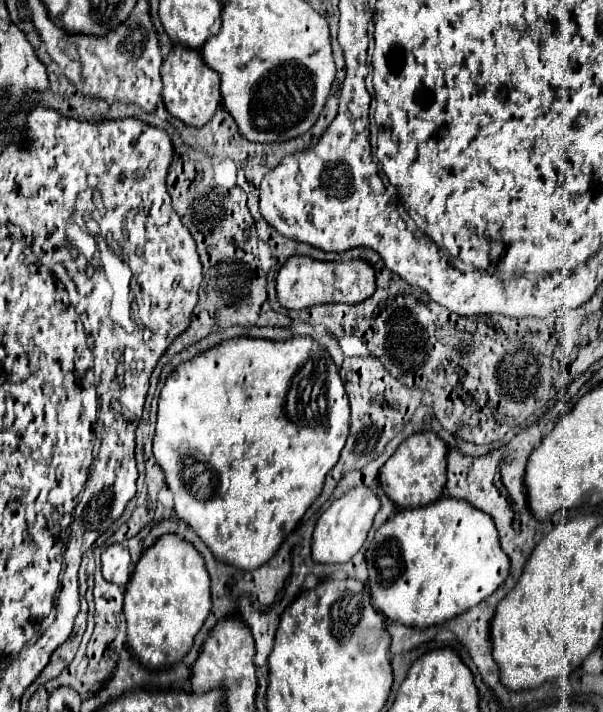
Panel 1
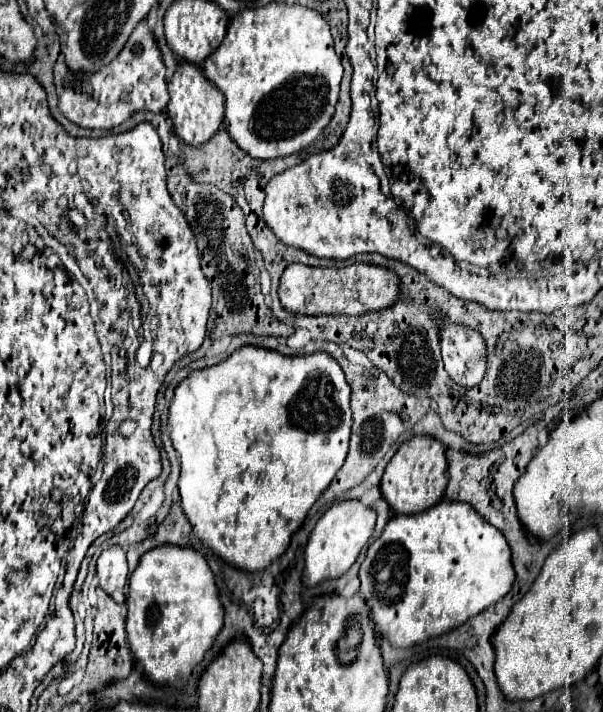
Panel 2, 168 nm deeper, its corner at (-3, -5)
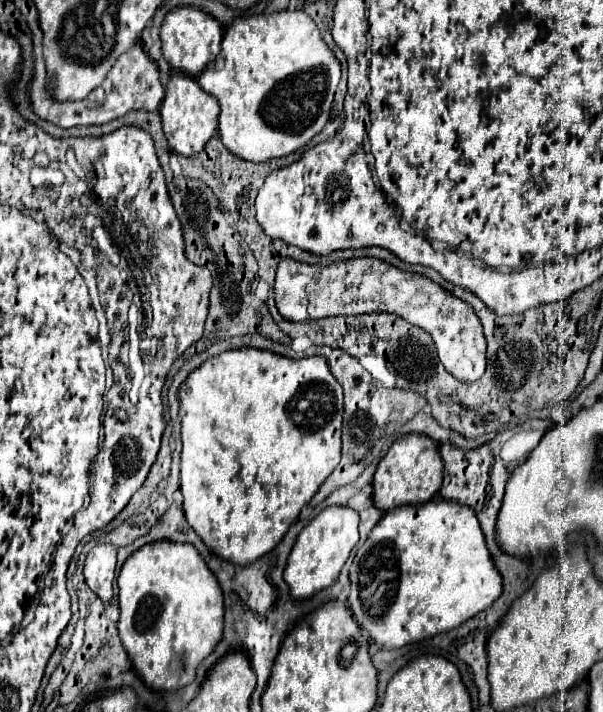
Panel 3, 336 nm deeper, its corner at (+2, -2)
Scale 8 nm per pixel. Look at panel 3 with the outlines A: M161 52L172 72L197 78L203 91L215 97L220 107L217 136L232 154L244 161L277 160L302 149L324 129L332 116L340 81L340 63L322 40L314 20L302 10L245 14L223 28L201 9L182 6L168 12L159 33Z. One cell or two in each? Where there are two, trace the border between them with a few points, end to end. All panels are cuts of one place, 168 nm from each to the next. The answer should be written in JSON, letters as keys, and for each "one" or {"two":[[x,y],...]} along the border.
{"A":{"two":[[225,28],[219,53],[196,77]]}}

